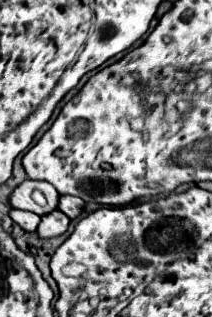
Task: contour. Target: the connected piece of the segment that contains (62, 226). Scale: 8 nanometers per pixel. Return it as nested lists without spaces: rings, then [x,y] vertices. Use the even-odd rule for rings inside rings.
[[[56,209],[56,211],[52,211],[52,213],[48,213],[48,215],[42,217],[36,233],[40,237],[44,237],[44,239],[50,239],[50,237],[66,233],[68,225],[70,225],[70,219],[60,209]]]

